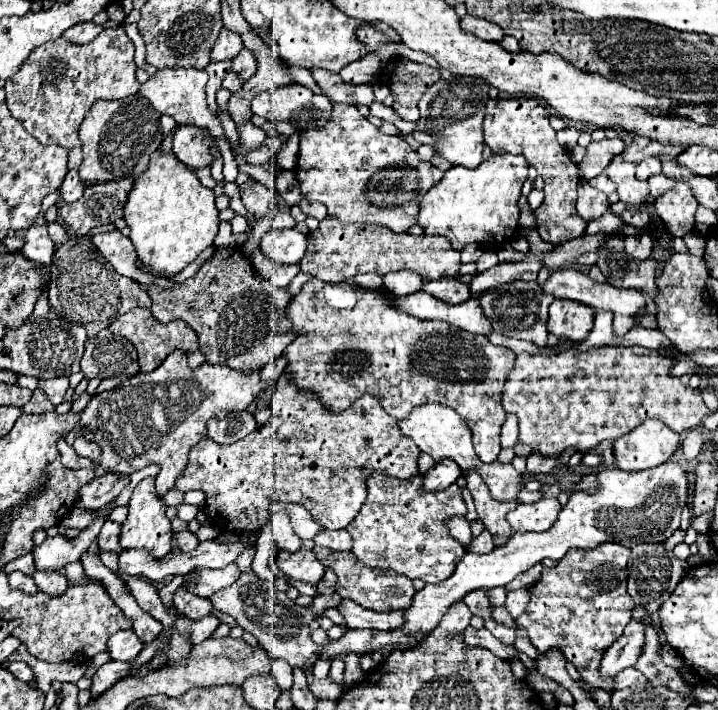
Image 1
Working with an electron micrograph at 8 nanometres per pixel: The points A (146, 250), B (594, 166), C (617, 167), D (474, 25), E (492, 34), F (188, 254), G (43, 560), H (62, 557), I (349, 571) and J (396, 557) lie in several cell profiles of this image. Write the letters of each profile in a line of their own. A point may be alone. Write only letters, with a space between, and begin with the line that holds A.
A F
B
C
D E
G H
I
J

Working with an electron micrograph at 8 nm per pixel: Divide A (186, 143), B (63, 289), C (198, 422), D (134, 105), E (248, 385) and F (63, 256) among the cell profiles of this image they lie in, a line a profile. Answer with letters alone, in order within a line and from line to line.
A
B F
C E
D

